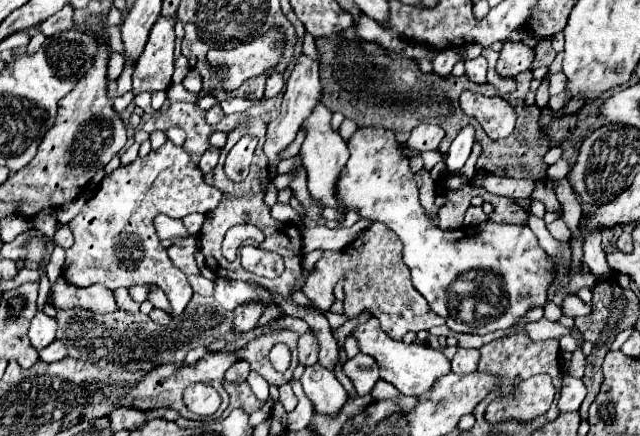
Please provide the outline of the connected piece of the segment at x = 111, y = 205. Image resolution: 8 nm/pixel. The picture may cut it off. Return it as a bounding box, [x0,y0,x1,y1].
[61,141,223,317]

